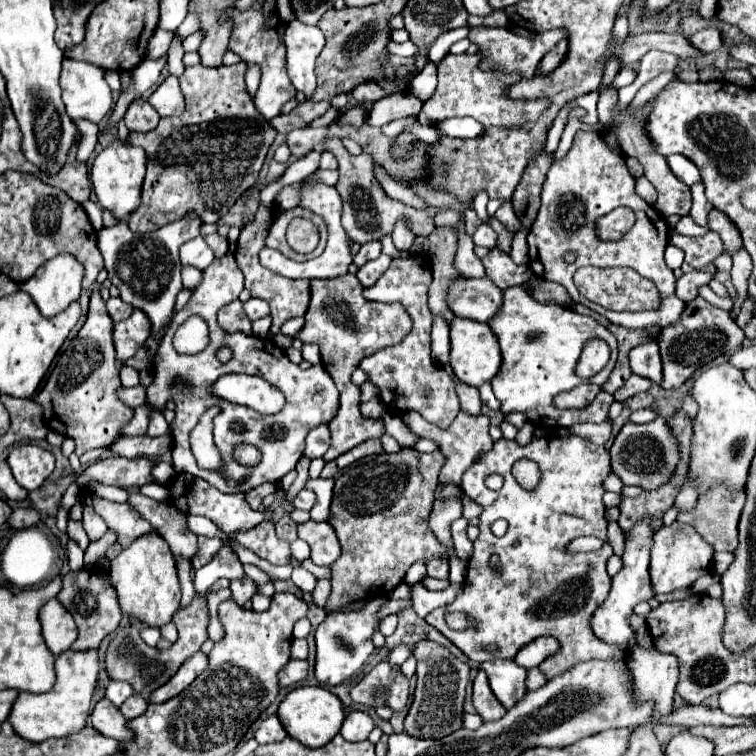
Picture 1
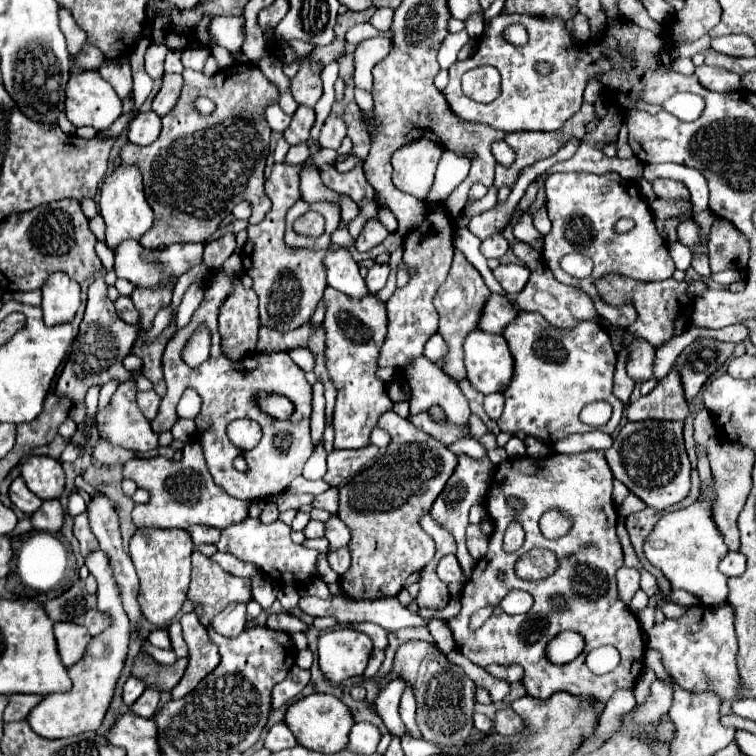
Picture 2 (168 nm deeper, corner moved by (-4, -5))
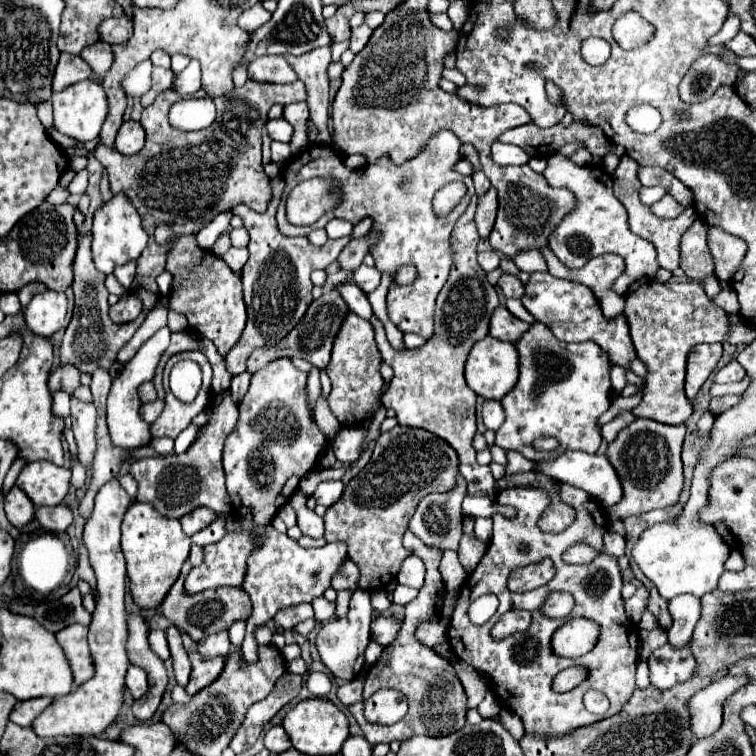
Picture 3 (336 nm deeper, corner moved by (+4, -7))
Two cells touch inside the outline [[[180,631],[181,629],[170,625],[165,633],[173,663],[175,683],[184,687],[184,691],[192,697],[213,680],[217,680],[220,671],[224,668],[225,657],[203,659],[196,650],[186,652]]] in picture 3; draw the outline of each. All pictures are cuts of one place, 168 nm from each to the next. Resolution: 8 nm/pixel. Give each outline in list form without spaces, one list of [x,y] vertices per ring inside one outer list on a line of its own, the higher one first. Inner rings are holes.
[[[170,625],[170,627],[165,630],[165,633],[173,663],[175,683],[178,683],[179,686],[185,687],[191,672],[191,662],[188,653],[184,650],[184,646],[182,645],[183,640],[180,637],[180,631],[181,629],[174,625]]]
[[[196,650],[187,653],[191,662],[191,672],[184,691],[192,697],[193,694],[202,691],[202,688],[208,686],[213,680],[217,680],[220,671],[224,668],[225,657],[203,659]]]

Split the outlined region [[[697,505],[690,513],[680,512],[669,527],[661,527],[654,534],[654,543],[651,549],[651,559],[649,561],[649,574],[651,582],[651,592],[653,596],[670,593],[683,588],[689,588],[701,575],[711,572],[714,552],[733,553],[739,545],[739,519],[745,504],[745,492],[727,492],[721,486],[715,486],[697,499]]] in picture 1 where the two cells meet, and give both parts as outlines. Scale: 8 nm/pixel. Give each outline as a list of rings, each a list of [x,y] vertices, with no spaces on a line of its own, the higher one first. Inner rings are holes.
[[[715,486],[697,499],[697,505],[690,513],[680,512],[677,523],[688,524],[696,529],[702,539],[713,547],[715,552],[733,553],[739,545],[739,519],[745,504],[745,492],[727,492],[721,486]]]
[[[673,522],[669,527],[661,527],[654,534],[654,543],[649,561],[651,592],[653,596],[670,593],[683,588],[689,588],[701,575],[711,572],[714,552],[697,533],[694,527],[688,524]]]

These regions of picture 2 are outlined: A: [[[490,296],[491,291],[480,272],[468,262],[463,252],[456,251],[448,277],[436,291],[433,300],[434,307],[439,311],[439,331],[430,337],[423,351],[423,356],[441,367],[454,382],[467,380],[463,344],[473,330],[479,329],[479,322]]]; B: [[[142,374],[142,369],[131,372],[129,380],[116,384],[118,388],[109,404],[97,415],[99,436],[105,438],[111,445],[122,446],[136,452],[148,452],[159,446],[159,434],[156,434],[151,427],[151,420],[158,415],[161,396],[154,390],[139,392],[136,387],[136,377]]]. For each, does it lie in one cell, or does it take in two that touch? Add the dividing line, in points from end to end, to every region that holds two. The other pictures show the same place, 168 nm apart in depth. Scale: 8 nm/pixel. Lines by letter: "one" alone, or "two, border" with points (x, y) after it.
A: two, border (438, 332), (447, 348), (441, 366)
B: two, border (138, 391), (136, 395), (137, 405), (140, 412), (150, 421)

